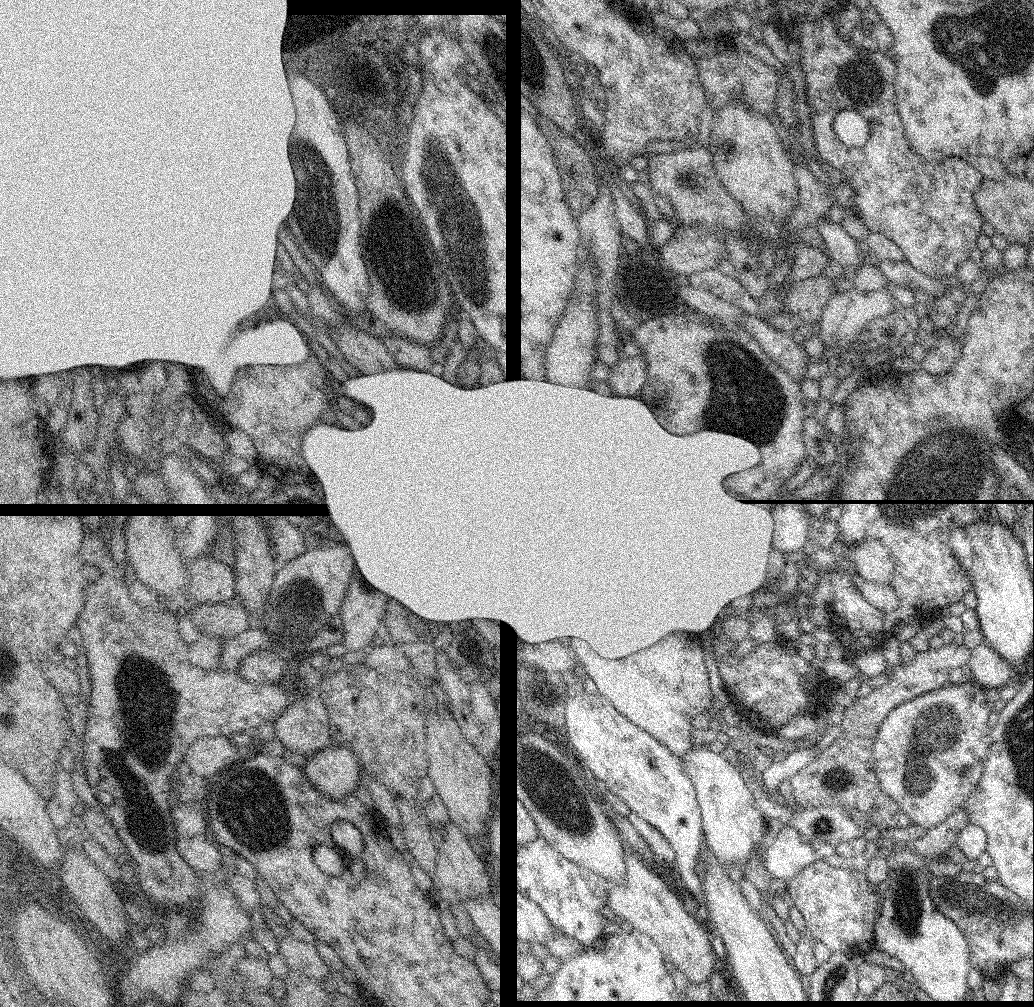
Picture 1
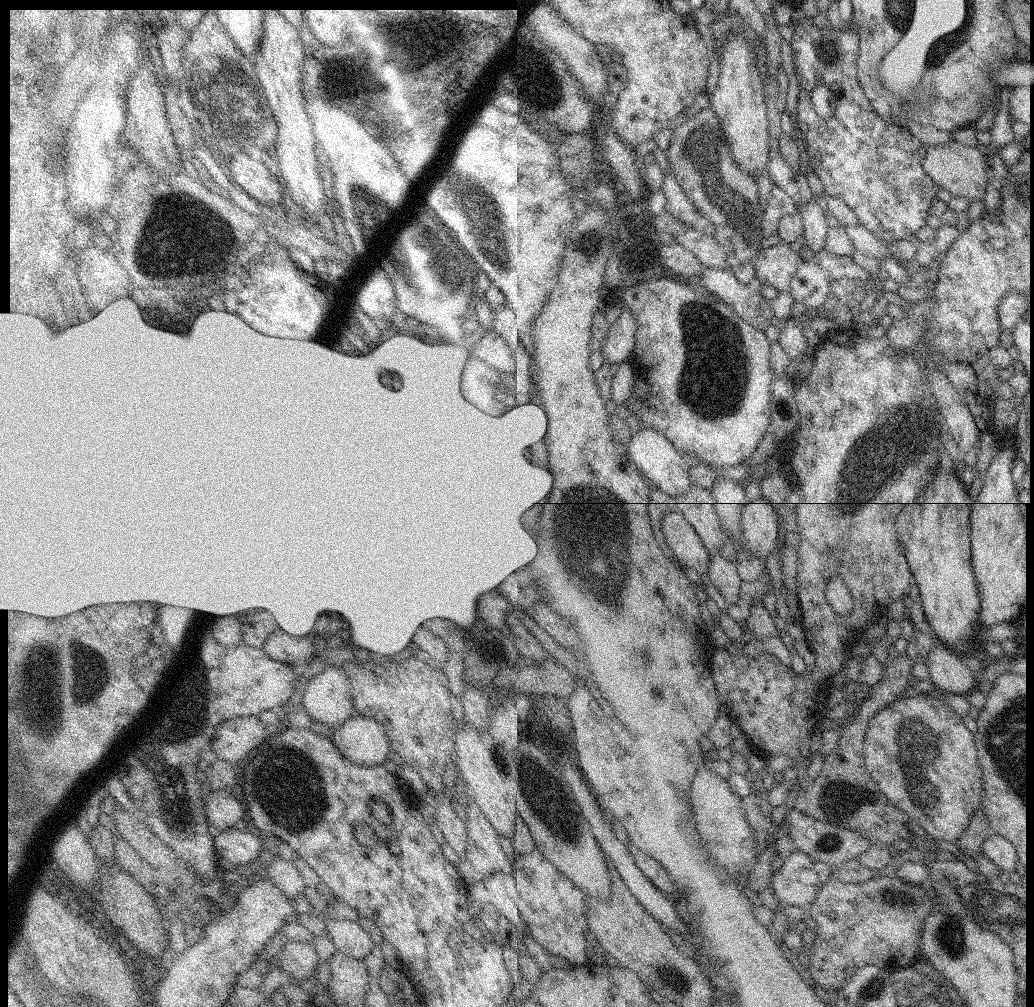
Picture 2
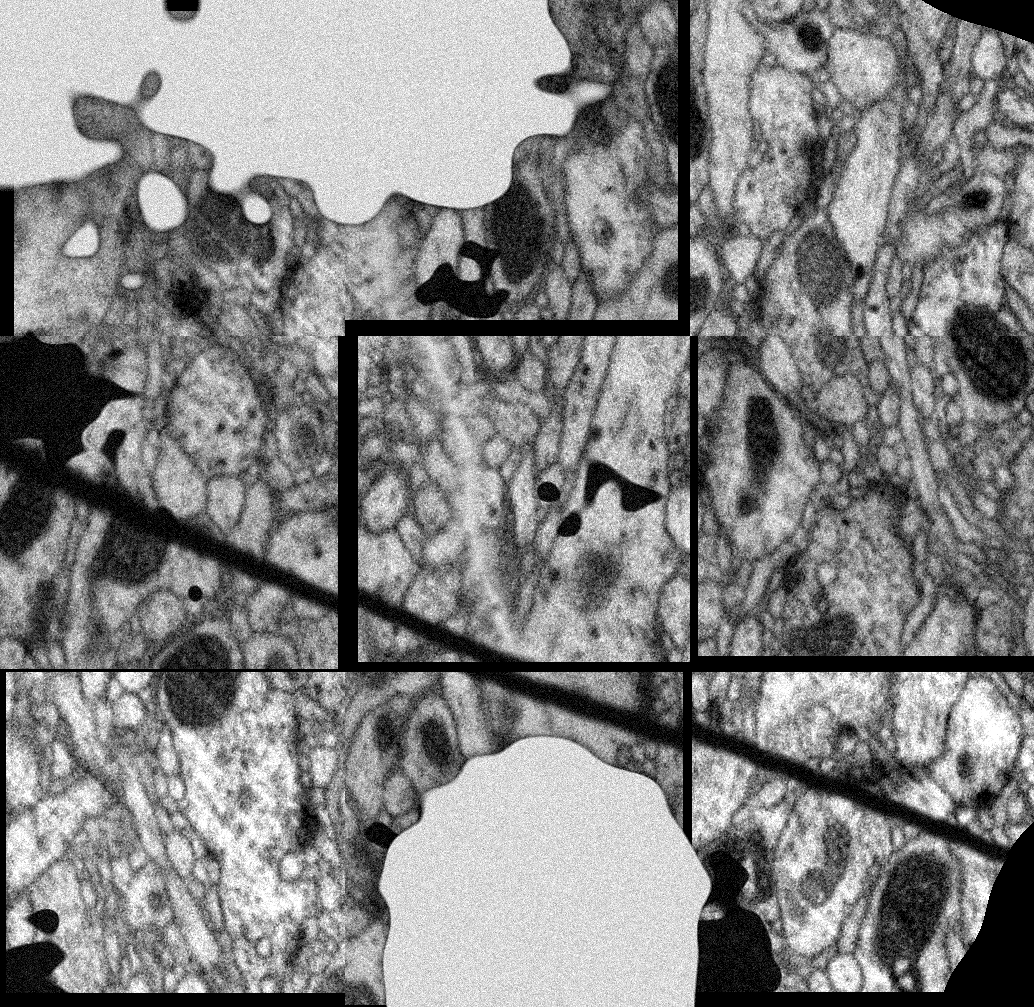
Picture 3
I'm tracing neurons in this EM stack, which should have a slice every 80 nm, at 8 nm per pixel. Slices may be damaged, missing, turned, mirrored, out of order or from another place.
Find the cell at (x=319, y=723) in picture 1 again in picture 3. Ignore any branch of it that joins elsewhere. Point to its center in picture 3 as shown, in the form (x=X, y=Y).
(x=266, y=607)

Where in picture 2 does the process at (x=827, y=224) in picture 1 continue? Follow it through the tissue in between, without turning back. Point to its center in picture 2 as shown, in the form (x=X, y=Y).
(x=816, y=229)

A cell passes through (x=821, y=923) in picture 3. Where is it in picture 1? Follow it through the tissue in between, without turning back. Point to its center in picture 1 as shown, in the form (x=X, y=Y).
(x=932, y=751)

